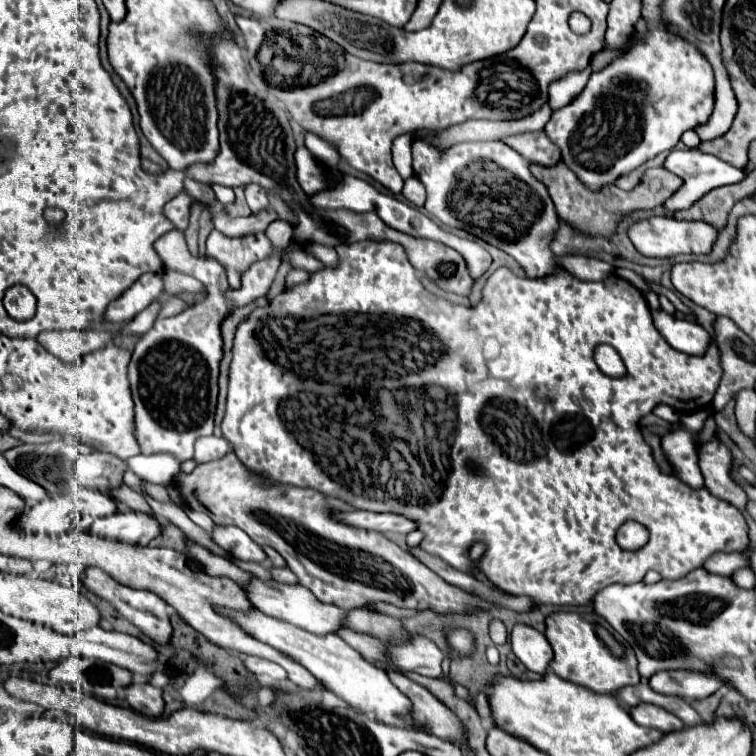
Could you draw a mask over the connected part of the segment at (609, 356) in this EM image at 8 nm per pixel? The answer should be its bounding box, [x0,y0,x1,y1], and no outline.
[594,345,626,377]

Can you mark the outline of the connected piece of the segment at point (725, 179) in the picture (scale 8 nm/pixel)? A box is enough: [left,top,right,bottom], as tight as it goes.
[664,149,744,213]

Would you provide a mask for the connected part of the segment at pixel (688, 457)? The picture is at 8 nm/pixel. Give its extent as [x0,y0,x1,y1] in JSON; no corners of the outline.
[662,409,710,489]

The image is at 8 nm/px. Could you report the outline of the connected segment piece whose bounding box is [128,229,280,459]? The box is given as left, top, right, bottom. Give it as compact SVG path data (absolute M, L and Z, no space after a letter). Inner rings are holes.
M172 229L164 233L154 243L154 249L166 269L180 271L202 281L206 287L206 299L194 303L176 317L156 319L150 333L144 333L136 343L128 365L130 389L136 405L136 439L144 455L170 453L176 459L190 459L196 439L212 435L214 431L218 373L224 355L220 327L234 309L240 309L268 293L280 267L280 257L272 255L264 261L256 261L254 267L242 275L242 287L234 291L226 283L226 273L220 263L214 263L214 259L208 257L190 255L182 231ZM180 343L182 349L194 351L180 351Z

